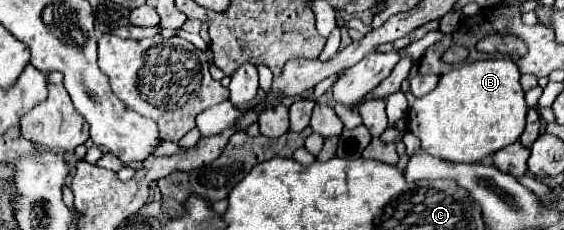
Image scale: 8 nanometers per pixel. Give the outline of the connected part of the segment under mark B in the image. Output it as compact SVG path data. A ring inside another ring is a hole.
M510 56L469 62L459 68L453 68L439 78L435 90L413 102L413 106L405 116L407 128L421 140L421 148L435 158L449 162L475 162L485 156L491 156L499 148L505 148L511 142L519 140L525 128L527 104L525 104L525 92L519 84L519 76L521 74Z

